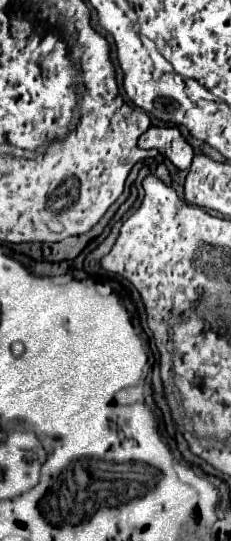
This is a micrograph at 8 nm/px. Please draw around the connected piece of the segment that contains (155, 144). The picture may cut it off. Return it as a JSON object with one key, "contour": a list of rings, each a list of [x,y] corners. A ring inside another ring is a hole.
{"contour":[[[150,127],[140,135],[138,147],[142,149],[158,149],[166,155],[178,169],[188,169],[194,157],[190,143],[182,137],[178,127]]]}

